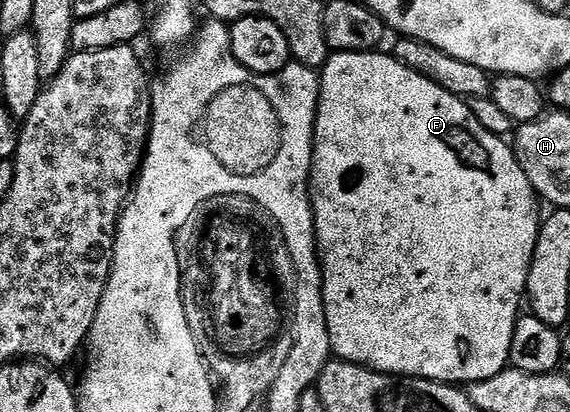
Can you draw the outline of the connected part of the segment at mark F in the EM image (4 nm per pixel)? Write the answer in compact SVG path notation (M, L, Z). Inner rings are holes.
M380 50L339 51L330 54L329 60L319 71L321 92L313 126L309 198L313 201L323 305L327 313L327 333L331 337L332 354L342 363L370 367L372 371L381 371L385 375L429 379L433 383L450 385L482 383L510 366L511 341L523 311L523 296L543 211L533 207L533 186L526 181L523 169L517 165L517 155L512 146L506 140L504 143L500 134L494 133L478 119L466 100L419 73L407 71L406 66L394 59L392 54L381 54Z

